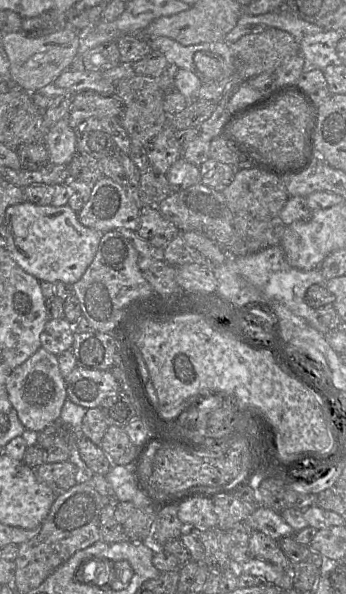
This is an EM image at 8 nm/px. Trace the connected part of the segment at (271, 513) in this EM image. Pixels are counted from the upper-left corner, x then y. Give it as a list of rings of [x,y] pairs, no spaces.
[[[263,506],[254,507],[244,523],[250,530],[262,532],[274,540],[295,534],[279,512]]]

